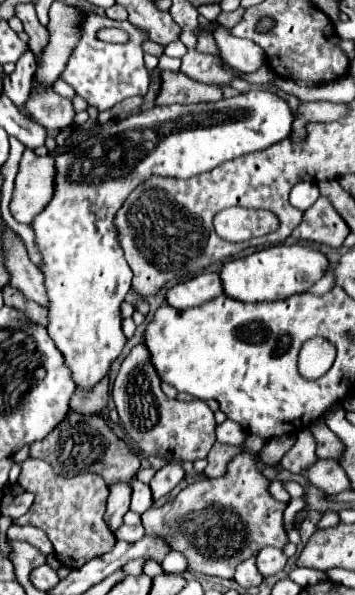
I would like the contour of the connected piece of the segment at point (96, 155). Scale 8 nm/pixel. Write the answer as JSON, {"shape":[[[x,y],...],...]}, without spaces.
{"shape":[[[251,90],[241,96],[209,104],[173,104],[141,110],[137,114],[125,116],[115,124],[107,124],[99,134],[87,138],[77,148],[55,156],[57,194],[53,202],[33,220],[31,226],[35,230],[37,244],[45,262],[43,274],[49,290],[47,332],[65,356],[65,362],[71,368],[73,382],[77,386],[91,388],[93,384],[97,384],[109,372],[113,360],[121,354],[127,342],[121,330],[119,306],[131,290],[133,272],[123,258],[123,248],[117,240],[117,228],[113,220],[129,192],[133,192],[153,174],[159,174],[163,178],[193,178],[197,174],[213,170],[225,160],[265,150],[267,146],[289,138],[293,120],[295,114],[283,98],[269,90]]]}

